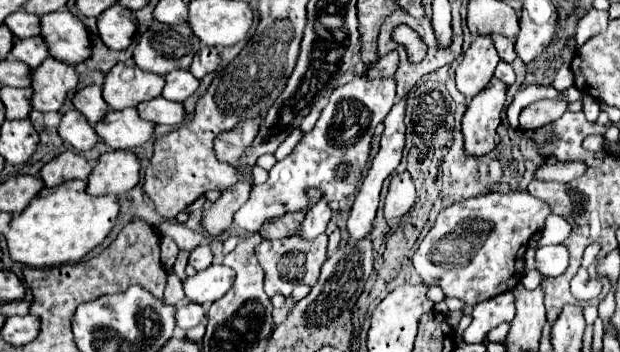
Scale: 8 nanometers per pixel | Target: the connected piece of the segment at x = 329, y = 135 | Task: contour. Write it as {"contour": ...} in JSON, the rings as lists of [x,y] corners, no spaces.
{"contour":[[[355,78],[335,88],[315,128],[301,138],[285,160],[277,162],[269,170],[269,180],[265,184],[252,186],[249,200],[233,214],[233,222],[239,228],[257,232],[269,216],[273,218],[281,212],[303,208],[307,204],[305,188],[321,188],[325,192],[325,200],[329,202],[349,198],[359,186],[367,164],[375,126],[383,122],[395,102],[397,96],[393,78]]]}

